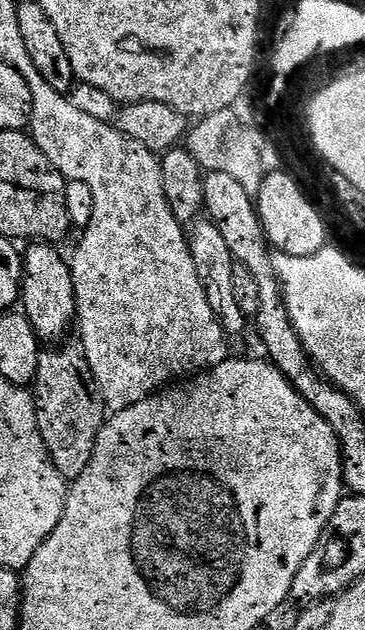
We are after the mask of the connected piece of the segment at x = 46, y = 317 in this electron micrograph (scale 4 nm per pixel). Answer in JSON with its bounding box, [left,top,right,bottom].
[21,242,76,342]

